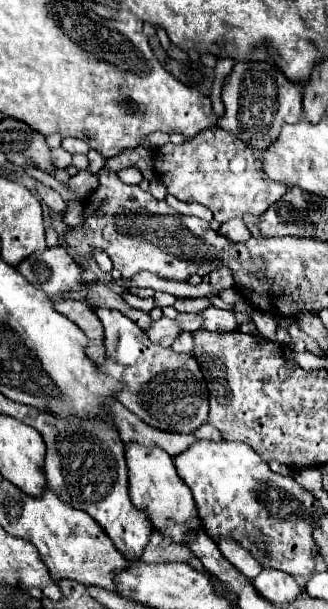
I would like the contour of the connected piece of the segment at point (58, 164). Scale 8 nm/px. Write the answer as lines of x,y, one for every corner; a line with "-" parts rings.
63,148
51,150
51,162
55,168
67,168
71,164
71,154
65,152

